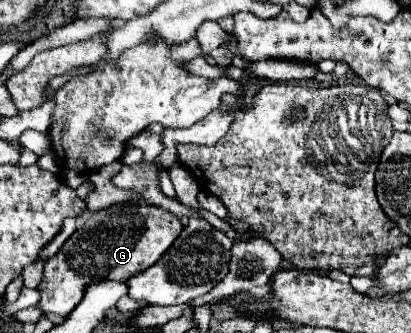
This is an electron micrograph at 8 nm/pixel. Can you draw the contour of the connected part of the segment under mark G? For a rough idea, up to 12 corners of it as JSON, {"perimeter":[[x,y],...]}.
{"perimeter":[[154,205],[90,213],[44,263],[44,313],[68,317],[90,283],[126,283],[176,241]]}

